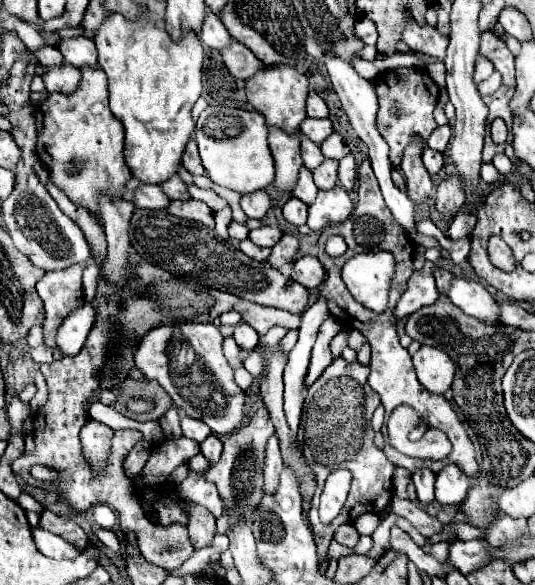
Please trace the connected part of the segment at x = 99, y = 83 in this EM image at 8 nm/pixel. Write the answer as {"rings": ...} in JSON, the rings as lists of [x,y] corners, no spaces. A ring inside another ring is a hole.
{"rings":[[[98,64],[80,68],[82,80],[72,94],[48,94],[44,102],[36,106],[36,126],[38,126],[38,158],[40,162],[50,170],[52,182],[62,188],[70,200],[78,206],[88,208],[92,214],[98,216],[98,200],[96,196],[100,192],[110,192],[114,196],[120,196],[120,188],[130,178],[130,168],[126,168],[124,158],[124,128],[122,122],[110,112],[108,106],[108,84],[106,74],[100,70]]]}

